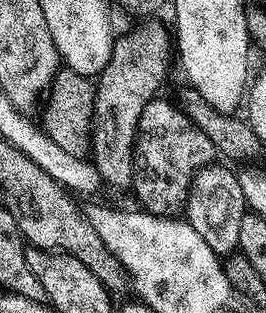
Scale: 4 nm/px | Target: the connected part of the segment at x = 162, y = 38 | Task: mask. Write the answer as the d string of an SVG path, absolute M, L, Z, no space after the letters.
M163 30L156 34L127 34L116 37L115 47L109 56L109 64L97 76L95 82L95 99L89 131L89 158L93 163L96 175L111 186L131 186L131 170L135 167L135 134L139 131L141 112L145 104L160 93L163 77L167 74L167 53L172 53L173 42Z

